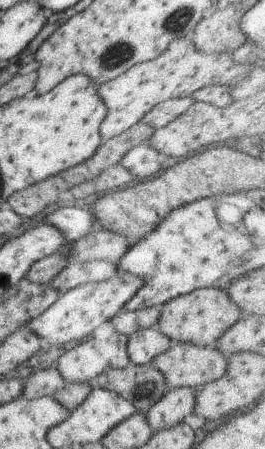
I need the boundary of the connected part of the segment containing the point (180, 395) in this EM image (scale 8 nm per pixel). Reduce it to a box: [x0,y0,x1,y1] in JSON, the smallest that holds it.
[144,387,197,433]

